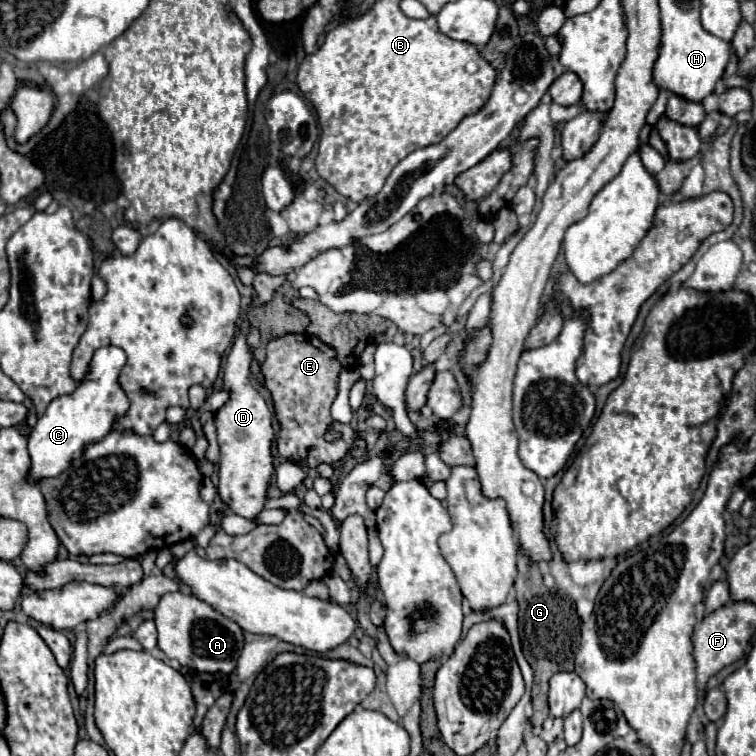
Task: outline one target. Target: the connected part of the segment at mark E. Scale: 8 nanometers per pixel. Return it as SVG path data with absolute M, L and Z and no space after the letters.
M285 335L279 339L269 341L267 357L261 365L265 387L271 391L275 413L279 419L279 437L277 449L279 455L295 461L305 463L309 467L317 467L317 463L337 463L341 461L353 445L365 447L365 441L355 437L355 431L345 425L339 431L339 439L327 441L325 435L333 423L331 419L331 403L337 395L337 379L341 373L341 363L337 361L335 349L325 345L313 335Z

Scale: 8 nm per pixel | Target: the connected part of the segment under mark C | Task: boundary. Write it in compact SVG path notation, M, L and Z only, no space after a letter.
M101 347L95 351L87 375L77 383L75 391L69 395L55 397L47 411L39 417L37 425L29 435L29 455L31 455L31 471L29 479L39 481L41 477L57 477L73 459L83 455L85 447L103 439L119 417L129 411L127 393L119 385L119 371L123 369L127 357L119 347Z

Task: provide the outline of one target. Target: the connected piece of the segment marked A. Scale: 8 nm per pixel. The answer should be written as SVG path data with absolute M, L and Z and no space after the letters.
M181 591L165 593L153 613L155 613L153 621L159 633L157 647L169 659L177 659L181 665L205 673L229 675L235 669L237 657L245 645L243 629L235 621L223 617L211 605L203 603L195 595Z

